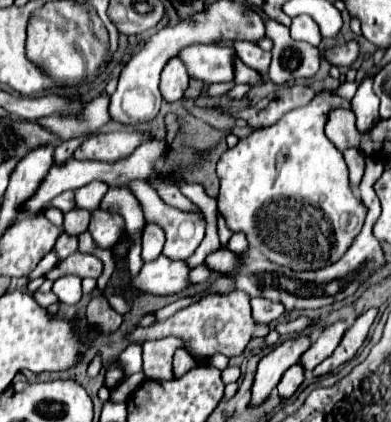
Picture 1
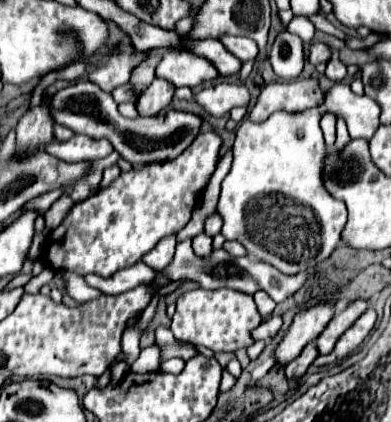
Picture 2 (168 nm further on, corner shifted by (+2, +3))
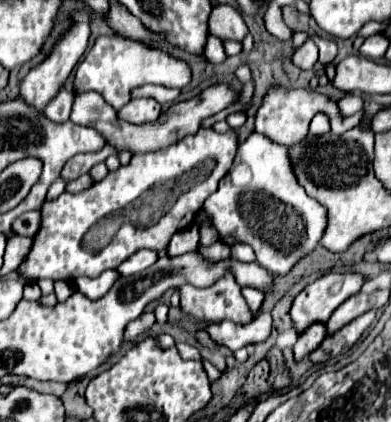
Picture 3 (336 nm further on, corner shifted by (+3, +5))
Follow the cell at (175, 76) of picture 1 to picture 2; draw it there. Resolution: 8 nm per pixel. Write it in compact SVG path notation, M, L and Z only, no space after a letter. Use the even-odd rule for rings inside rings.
M155 78L153 84L141 94L137 102L137 110L141 116L155 116L165 110L175 94L175 86L165 78Z

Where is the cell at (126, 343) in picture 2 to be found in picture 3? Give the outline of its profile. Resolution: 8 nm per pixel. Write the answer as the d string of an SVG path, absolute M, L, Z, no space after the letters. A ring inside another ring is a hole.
M152 310L144 312L138 320L134 320L134 322L128 324L128 328L126 328L126 332L124 332L124 340L128 340L128 342L136 340L136 338L138 338L142 332L146 332L154 322L156 322L154 312L152 312Z

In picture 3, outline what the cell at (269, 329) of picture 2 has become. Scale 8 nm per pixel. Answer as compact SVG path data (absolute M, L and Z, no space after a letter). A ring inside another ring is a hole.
M258 312L252 322L248 324L234 324L234 322L222 322L222 324L210 324L204 330L208 332L210 340L214 340L218 346L224 346L228 350L238 350L248 344L258 344L270 336L272 320L268 312Z

